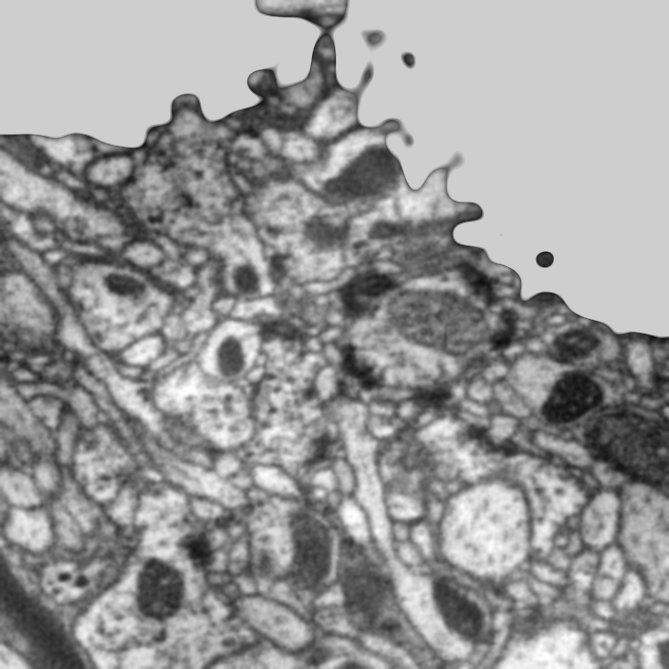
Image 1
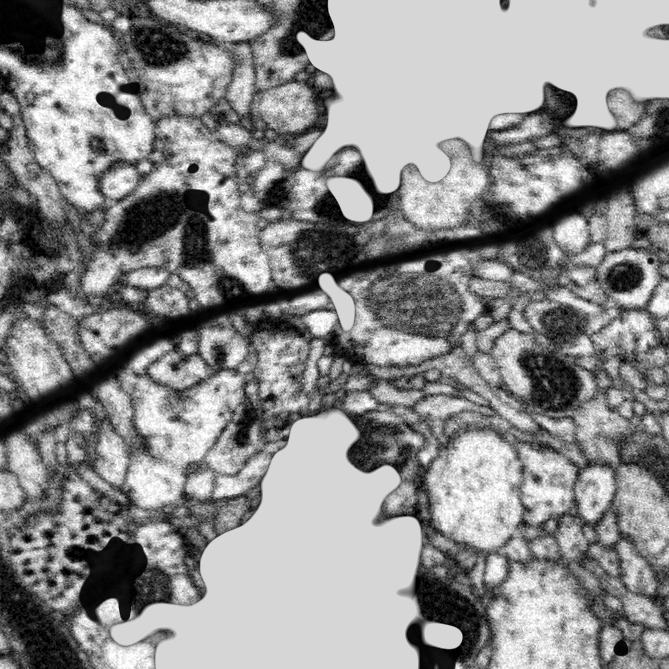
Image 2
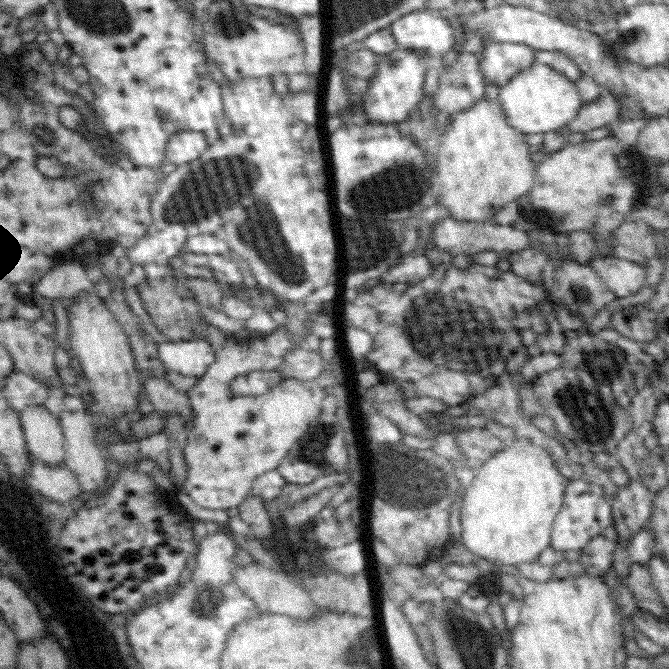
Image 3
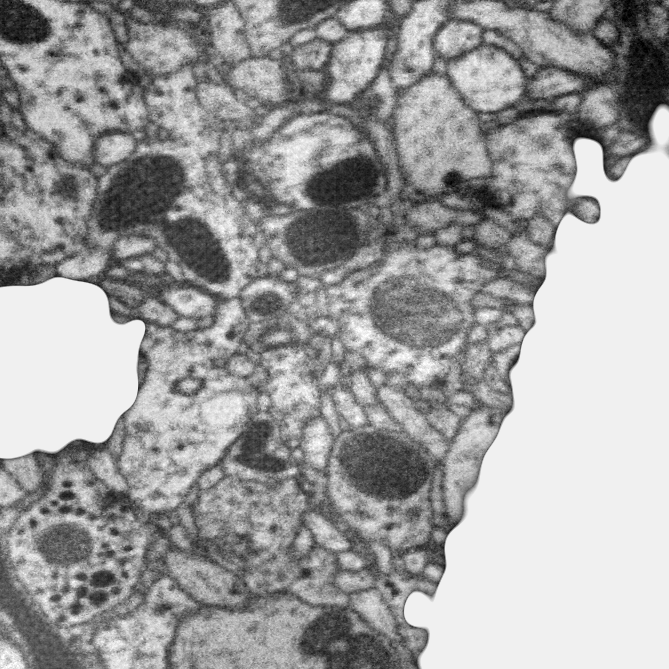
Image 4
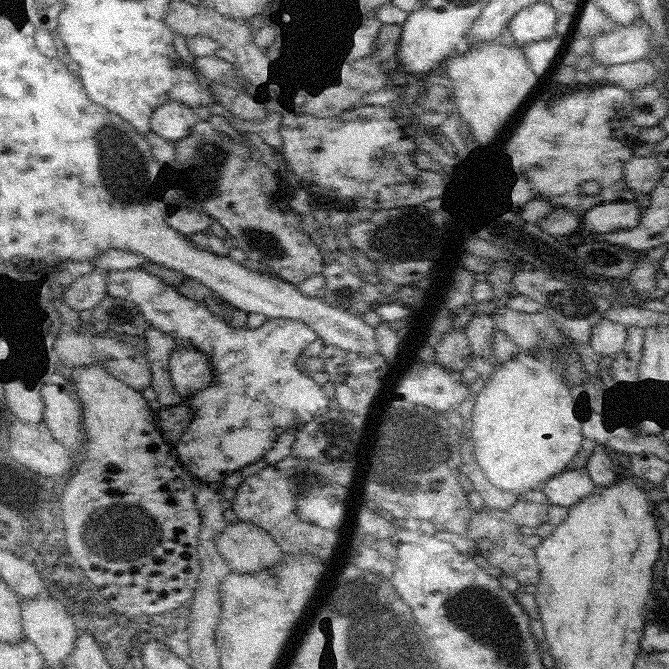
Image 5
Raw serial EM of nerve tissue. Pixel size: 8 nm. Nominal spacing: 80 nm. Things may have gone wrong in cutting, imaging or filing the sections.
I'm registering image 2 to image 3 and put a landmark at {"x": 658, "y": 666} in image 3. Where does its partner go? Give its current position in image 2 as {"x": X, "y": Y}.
{"x": 636, "y": 633}

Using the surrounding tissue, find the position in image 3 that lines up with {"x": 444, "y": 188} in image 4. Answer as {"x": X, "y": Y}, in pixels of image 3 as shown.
{"x": 486, "y": 203}

